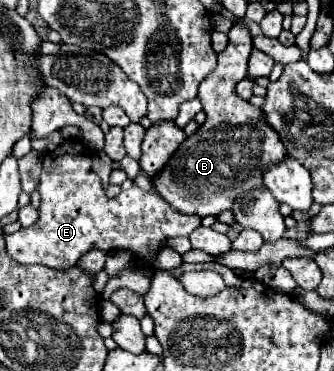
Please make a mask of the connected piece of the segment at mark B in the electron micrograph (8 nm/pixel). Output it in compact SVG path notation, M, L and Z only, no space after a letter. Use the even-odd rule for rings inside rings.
M234 23L228 31L228 39L228 47L218 53L216 69L200 83L198 97L208 115L206 123L180 145L164 173L152 181L158 195L186 215L206 217L230 209L232 201L236 201L244 189L262 185L262 171L268 161L280 161L280 157L286 157L280 137L276 137L274 129L264 125L260 109L234 93L236 83L248 73L248 57L252 51L252 35L248 27L244 23ZM236 133L250 133L250 137L236 139Z

